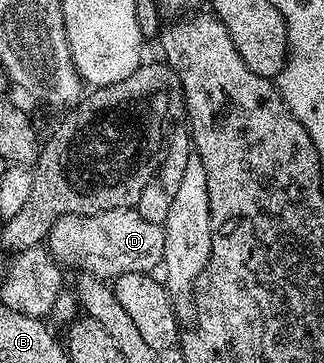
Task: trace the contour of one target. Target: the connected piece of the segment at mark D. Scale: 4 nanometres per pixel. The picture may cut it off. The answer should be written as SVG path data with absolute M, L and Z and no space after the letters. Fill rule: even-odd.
M134 207L118 211L102 211L89 217L66 215L53 225L52 232L46 238L46 248L61 266L81 265L79 268L83 272L93 273L95 277L115 279L123 273L152 273L155 265L157 268L164 259L164 226L142 219L142 215L138 215Z

